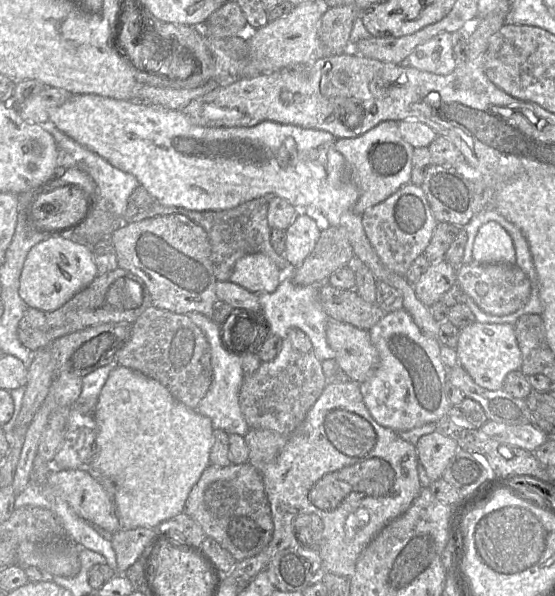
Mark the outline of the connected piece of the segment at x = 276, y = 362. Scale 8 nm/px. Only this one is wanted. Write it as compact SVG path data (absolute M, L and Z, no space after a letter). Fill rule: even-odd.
M292 328L283 339L277 357L262 362L256 372L244 377L239 393L240 409L250 428L272 430L289 437L321 396L327 383L309 337L301 329Z

